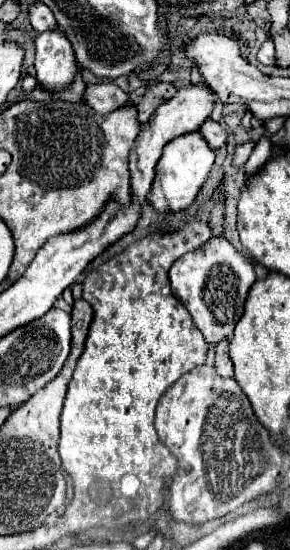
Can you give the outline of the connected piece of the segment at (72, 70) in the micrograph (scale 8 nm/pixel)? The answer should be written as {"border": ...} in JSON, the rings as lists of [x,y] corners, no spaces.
{"border":[[[60,30],[42,32],[36,36],[36,80],[50,94],[70,88],[78,74],[74,50]]]}

